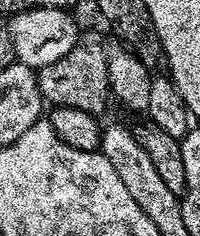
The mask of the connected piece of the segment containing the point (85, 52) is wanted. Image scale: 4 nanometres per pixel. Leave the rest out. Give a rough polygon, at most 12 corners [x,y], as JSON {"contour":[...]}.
{"contour":[[96,30],[39,67],[49,107],[103,115],[110,100],[107,43]]}

